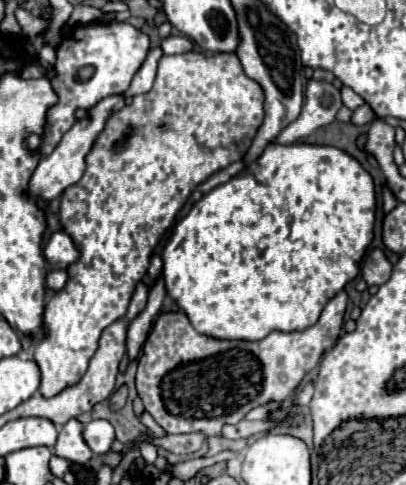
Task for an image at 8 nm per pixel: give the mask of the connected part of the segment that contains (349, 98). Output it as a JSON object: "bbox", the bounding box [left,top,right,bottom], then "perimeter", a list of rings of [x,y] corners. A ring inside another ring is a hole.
{"bbox":[341,86,365,111],"perimeter":[[[342,86],[341,97],[343,105],[354,111],[356,108],[361,106],[365,101],[358,94],[354,93],[349,87]]]}

